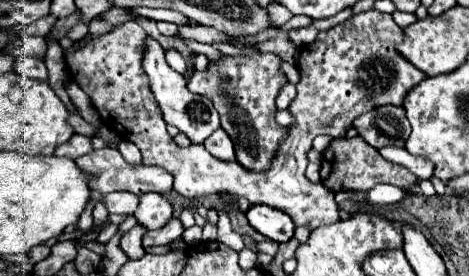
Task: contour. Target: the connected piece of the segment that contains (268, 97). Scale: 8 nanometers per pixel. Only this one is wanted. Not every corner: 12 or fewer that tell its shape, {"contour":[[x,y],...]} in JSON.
{"contour":[[274,53],[222,55],[194,71],[248,171],[268,171],[288,129]]}

